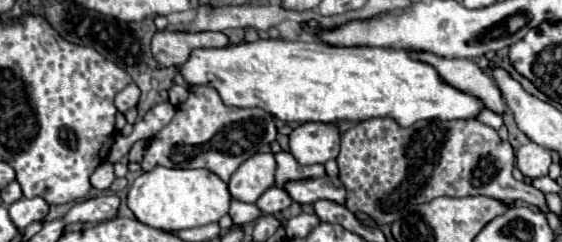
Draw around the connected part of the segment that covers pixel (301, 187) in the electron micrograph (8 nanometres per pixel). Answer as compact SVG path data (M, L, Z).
M318 177L318 179L302 179L302 181L288 181L284 189L296 203L316 203L320 199L330 199L336 203L344 203L346 189L338 177Z

